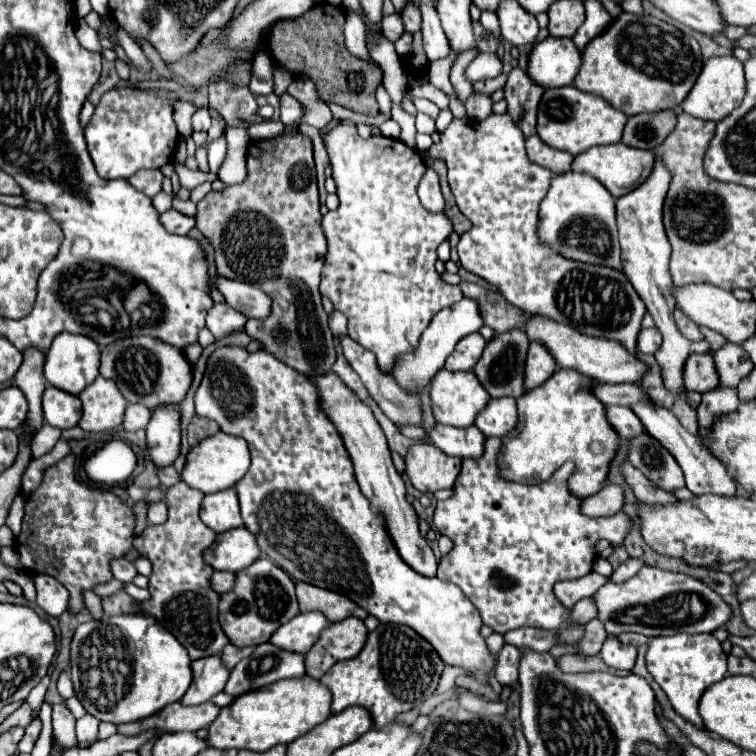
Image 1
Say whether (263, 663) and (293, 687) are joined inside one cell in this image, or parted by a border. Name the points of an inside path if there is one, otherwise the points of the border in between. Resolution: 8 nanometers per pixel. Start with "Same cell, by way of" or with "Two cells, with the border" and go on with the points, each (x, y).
Two cells, with the border (234, 698), (247, 694), (252, 690), (263, 688), (278, 680), (301, 678), (306, 675)

